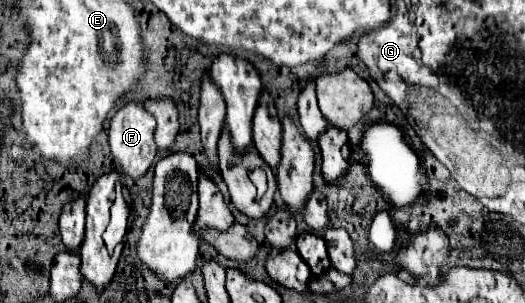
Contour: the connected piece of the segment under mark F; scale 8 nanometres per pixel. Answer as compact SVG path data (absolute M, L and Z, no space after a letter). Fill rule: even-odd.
M138 102L126 104L112 118L108 140L110 140L110 150L112 150L112 156L114 156L114 162L118 164L118 170L120 170L122 176L142 178L148 172L148 168L152 166L156 152L158 152L158 148L154 144L154 128L156 128L156 120Z

